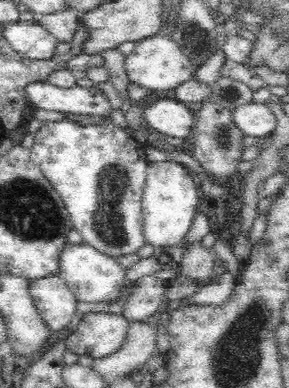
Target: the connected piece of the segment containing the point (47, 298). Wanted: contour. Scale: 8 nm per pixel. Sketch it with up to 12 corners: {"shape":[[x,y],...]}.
{"shape":[[59,275],[28,280],[52,331],[68,326],[77,300]]}

